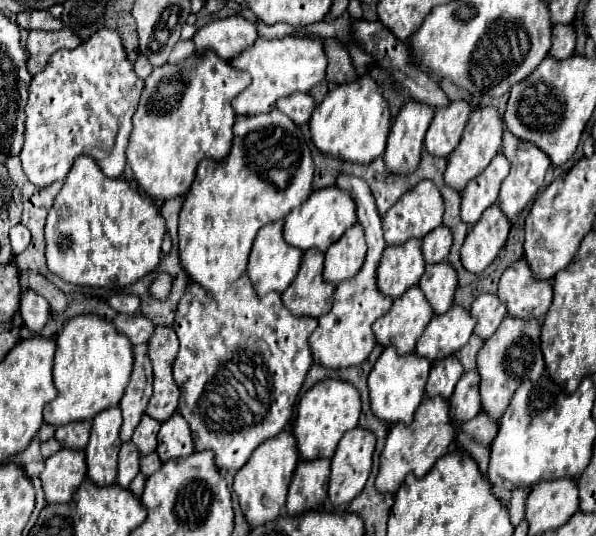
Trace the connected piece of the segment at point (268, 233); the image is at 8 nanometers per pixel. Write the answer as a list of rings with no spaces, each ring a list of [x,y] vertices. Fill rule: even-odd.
[[[275,221],[275,223],[269,223],[269,225],[261,227],[257,237],[255,237],[255,243],[251,247],[249,267],[247,267],[247,275],[253,283],[253,289],[259,295],[267,295],[269,291],[277,291],[277,293],[285,291],[299,271],[301,255],[303,255],[303,251],[299,251],[297,247],[291,247],[283,239],[283,221]]]

